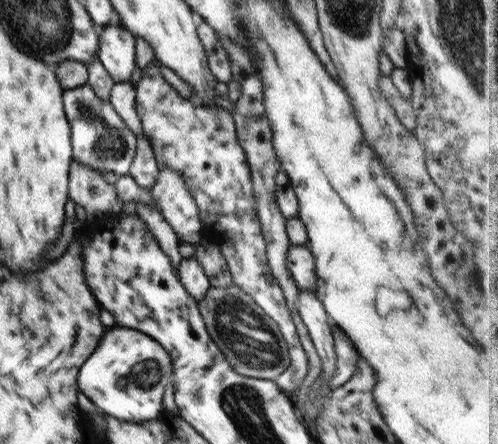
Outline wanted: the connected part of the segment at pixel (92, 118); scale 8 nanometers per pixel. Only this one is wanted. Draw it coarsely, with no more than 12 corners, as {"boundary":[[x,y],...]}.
{"boundary":[[88,84],[63,91],[73,158],[128,175],[137,136]]}

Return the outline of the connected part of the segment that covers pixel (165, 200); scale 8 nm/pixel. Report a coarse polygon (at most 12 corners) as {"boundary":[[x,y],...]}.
{"boundary":[[162,167],[150,189],[178,239],[202,243],[184,177]]}

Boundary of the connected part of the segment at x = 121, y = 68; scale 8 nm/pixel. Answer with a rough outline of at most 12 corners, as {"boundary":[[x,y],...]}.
{"boundary":[[116,22],[103,27],[97,60],[115,83],[131,82],[135,38]]}

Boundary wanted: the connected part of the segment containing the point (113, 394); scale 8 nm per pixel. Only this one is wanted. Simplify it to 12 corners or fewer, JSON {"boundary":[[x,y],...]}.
{"boundary":[[114,326],[78,373],[106,416],[164,413],[172,358],[139,330]]}

